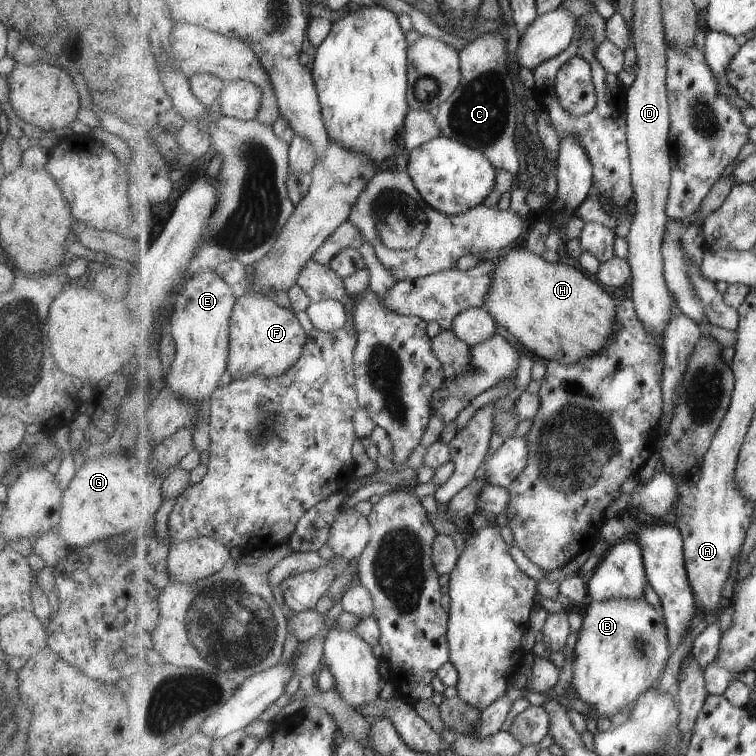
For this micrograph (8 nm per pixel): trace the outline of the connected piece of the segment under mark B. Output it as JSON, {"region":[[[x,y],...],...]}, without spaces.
{"region":[[[645,598],[592,601],[585,610],[582,625],[577,632],[572,678],[572,686],[575,686],[578,699],[589,706],[587,717],[593,718],[599,726],[602,726],[615,714],[630,709],[641,694],[645,694],[661,680],[667,660],[675,650],[676,647],[673,647],[669,640],[669,628],[662,607],[651,606]]]}

